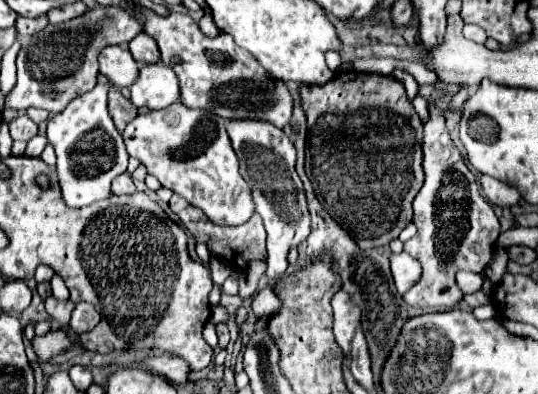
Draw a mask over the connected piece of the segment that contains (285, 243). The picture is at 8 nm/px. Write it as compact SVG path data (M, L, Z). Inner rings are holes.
M230 121L228 135L240 159L240 175L252 189L256 211L264 221L268 233L268 281L280 279L288 269L288 251L300 245L310 235L310 211L302 181L296 173L296 147L284 131L264 121Z

